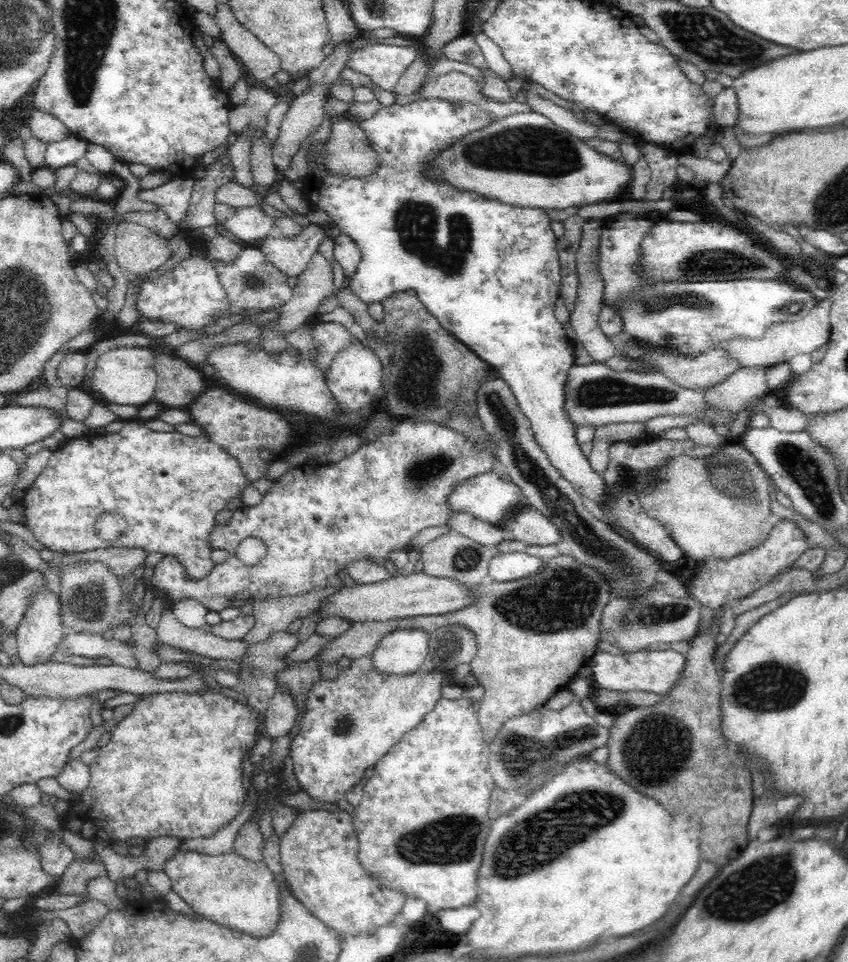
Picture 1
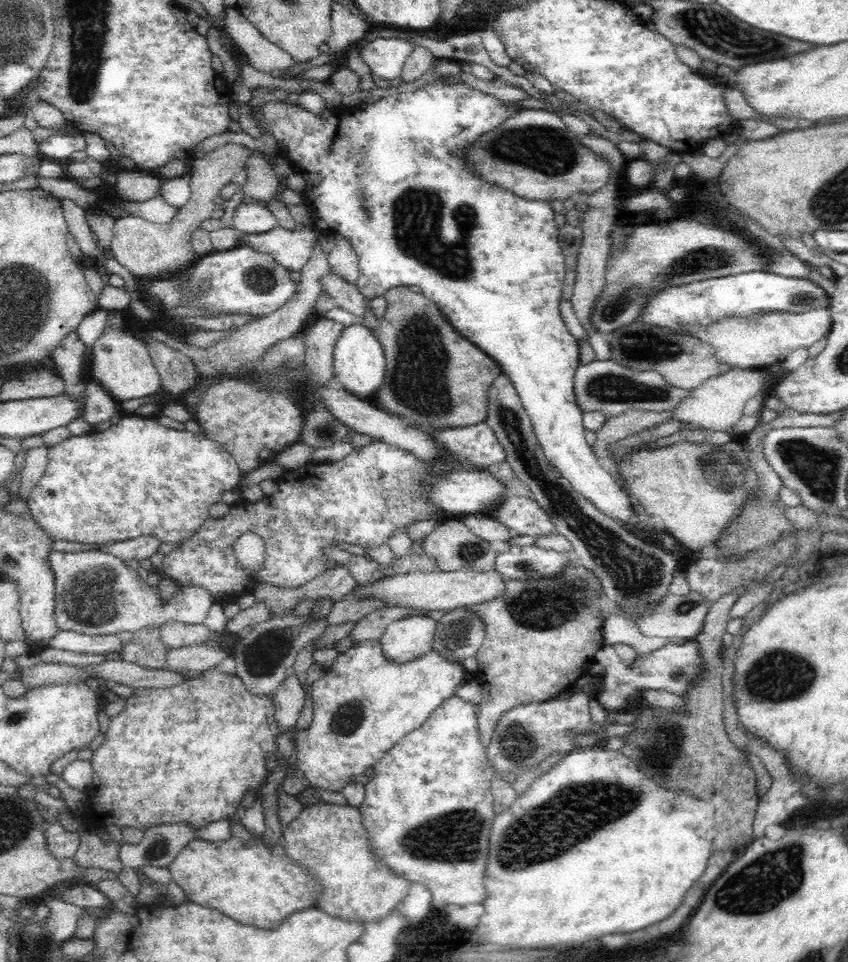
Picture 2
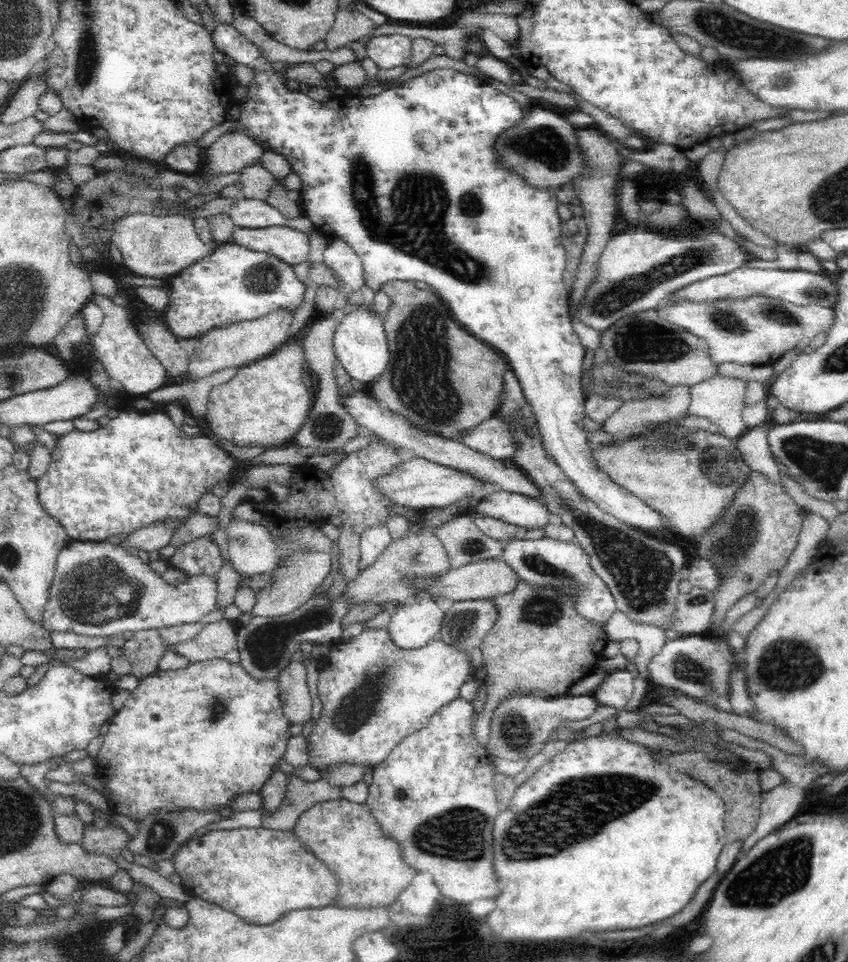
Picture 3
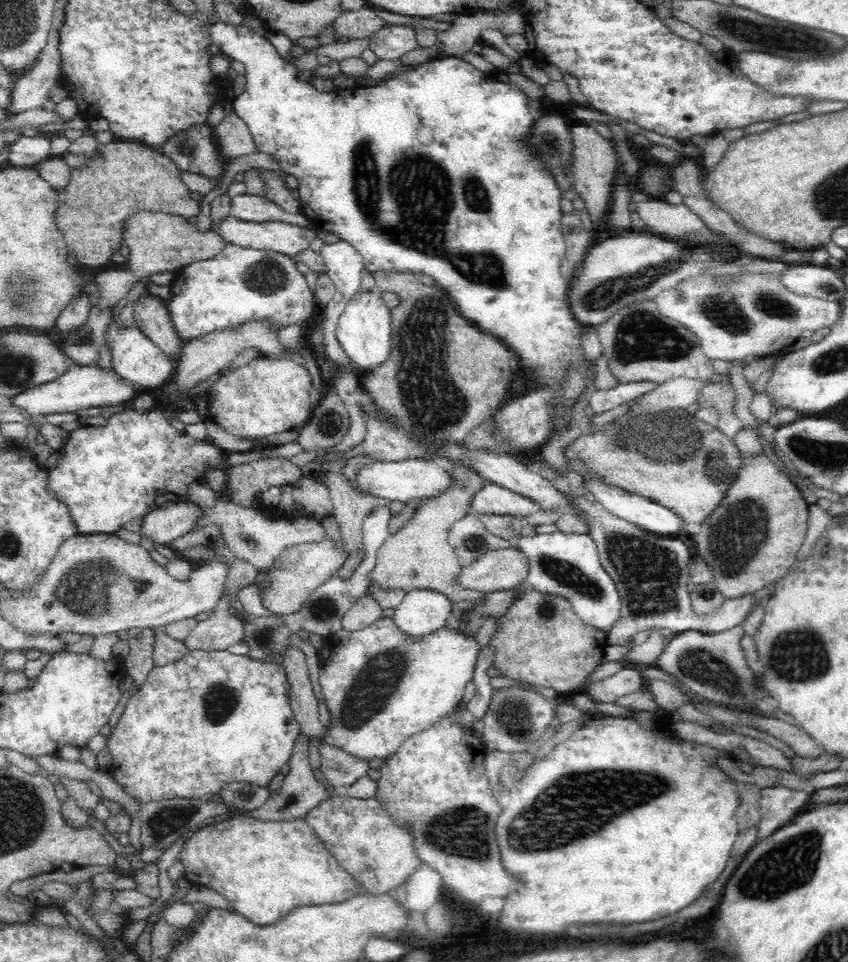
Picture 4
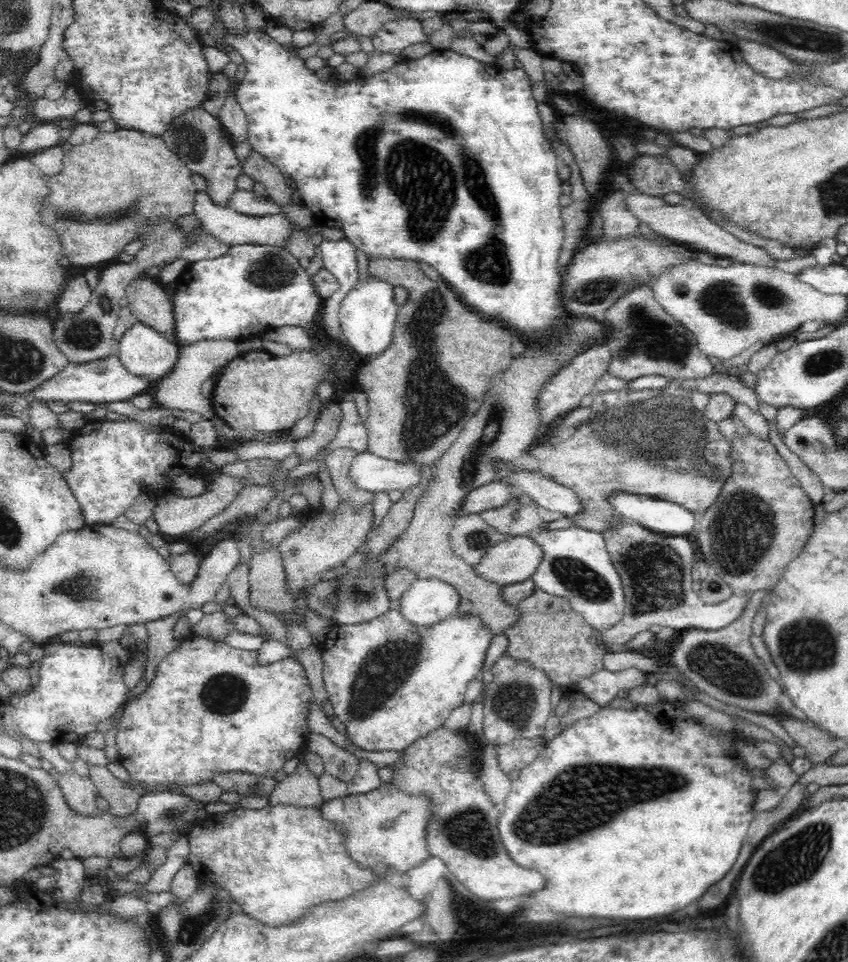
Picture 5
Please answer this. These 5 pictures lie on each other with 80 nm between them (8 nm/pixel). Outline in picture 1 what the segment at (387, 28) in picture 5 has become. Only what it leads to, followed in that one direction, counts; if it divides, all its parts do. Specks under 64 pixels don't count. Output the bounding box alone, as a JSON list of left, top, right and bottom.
[347,43,416,93]

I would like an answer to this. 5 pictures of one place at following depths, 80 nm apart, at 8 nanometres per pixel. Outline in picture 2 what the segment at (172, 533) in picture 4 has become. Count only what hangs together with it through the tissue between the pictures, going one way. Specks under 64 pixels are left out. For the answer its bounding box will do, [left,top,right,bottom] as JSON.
[98,535,162,562]

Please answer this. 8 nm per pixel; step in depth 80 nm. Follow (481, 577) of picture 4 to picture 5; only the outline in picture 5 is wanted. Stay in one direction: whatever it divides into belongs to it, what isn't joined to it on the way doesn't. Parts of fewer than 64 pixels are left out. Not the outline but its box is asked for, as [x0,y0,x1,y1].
[476,533,544,586]

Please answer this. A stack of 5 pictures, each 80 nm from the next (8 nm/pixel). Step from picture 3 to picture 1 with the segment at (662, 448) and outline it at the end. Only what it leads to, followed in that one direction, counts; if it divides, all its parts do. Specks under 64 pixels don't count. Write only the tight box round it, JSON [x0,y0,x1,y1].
[637,442,771,562]

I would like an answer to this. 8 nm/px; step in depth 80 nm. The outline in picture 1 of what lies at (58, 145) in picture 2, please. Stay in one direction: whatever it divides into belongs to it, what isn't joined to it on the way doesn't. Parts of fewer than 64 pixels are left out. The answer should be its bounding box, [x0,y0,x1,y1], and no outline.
[43,135,88,170]

